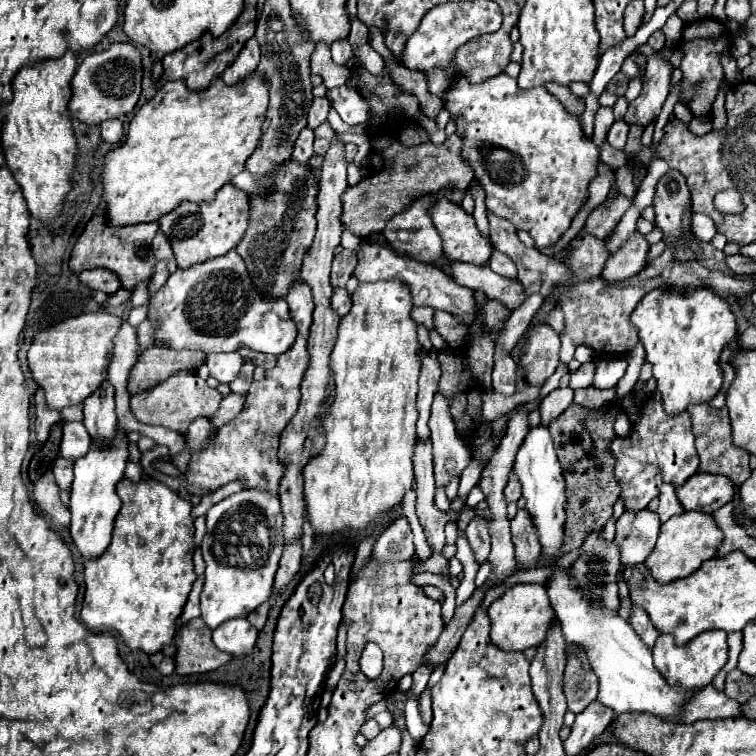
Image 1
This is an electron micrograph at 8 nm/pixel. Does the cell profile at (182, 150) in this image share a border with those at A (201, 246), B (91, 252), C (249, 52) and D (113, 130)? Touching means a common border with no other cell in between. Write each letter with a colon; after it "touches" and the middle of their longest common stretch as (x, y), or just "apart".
A: touches (194, 201)
B: touches (122, 225)
C: touches (236, 83)
D: touches (122, 139)

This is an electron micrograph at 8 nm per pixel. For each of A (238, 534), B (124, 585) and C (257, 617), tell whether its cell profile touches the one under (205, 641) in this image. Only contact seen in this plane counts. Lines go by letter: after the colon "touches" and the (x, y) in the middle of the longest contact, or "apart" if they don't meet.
A: touches (206, 624)
B: touches (176, 633)
C: apart

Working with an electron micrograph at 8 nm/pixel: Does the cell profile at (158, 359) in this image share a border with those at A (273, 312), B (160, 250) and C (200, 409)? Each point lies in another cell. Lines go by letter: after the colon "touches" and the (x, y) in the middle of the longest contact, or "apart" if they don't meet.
A: touches (179, 350)
B: apart
C: touches (163, 380)

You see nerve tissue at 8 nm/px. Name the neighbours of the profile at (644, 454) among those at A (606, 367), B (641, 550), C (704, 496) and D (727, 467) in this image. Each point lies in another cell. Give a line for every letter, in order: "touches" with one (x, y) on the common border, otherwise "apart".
A: apart
B: touches (636, 511)
C: touches (687, 479)
D: touches (694, 439)

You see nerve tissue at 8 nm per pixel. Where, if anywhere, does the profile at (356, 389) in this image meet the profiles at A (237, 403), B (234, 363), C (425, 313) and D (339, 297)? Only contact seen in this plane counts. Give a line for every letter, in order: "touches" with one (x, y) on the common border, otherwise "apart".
A: apart
B: apart
C: touches (411, 317)
D: touches (351, 306)

